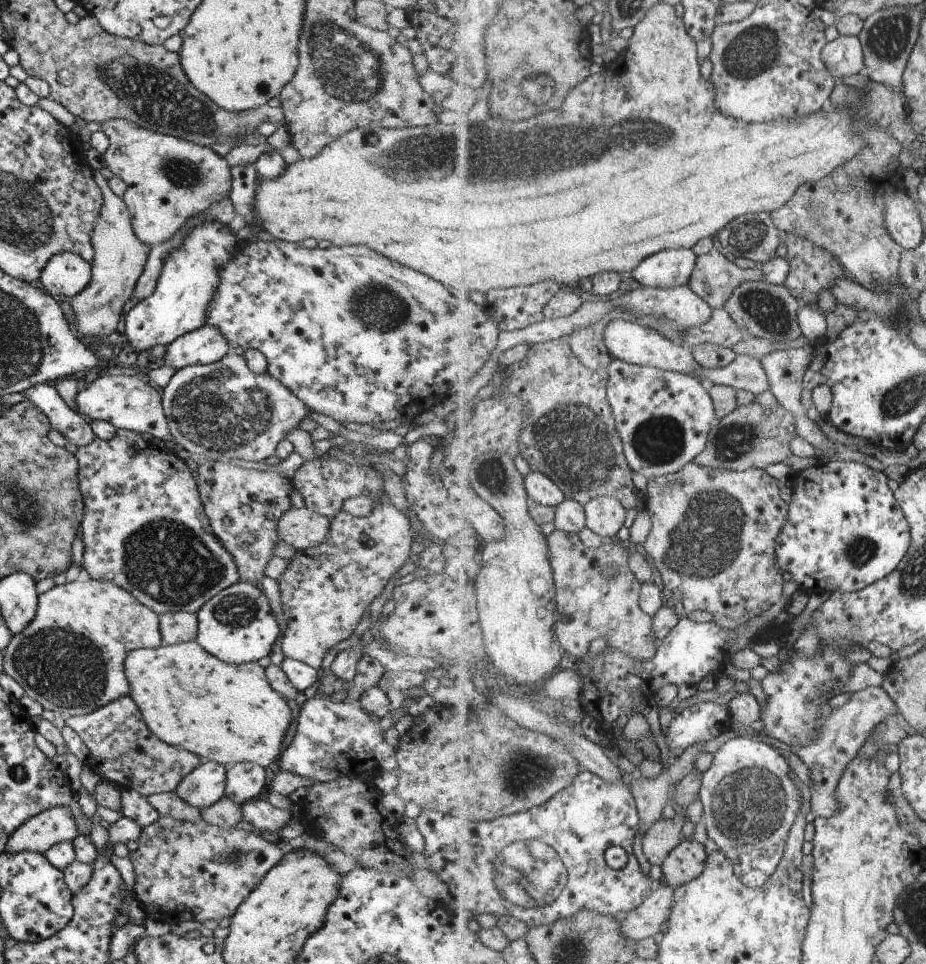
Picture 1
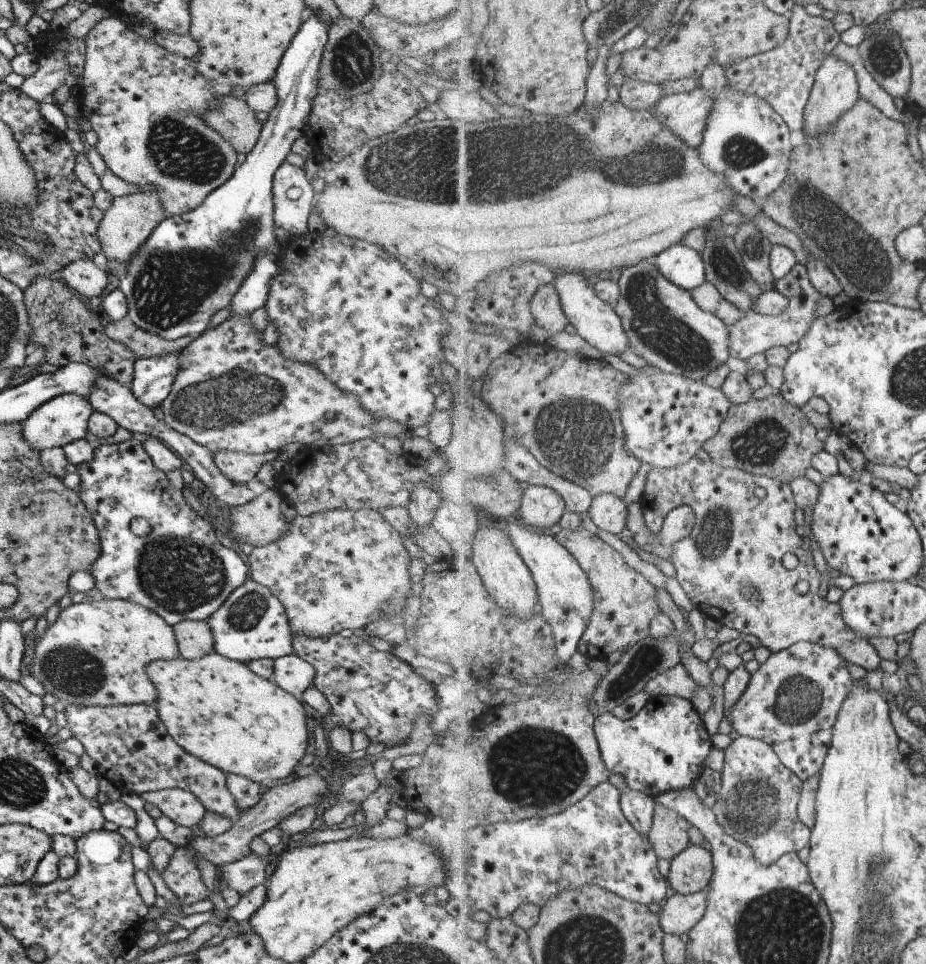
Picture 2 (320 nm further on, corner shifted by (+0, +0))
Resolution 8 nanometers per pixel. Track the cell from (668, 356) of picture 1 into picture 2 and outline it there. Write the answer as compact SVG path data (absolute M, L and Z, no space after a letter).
M578 272L556 275L554 284L571 324L579 336L605 355L619 354L625 348L630 350L630 340L620 314L617 314L616 309L597 294L595 286L591 286L586 280L587 276L584 275Z

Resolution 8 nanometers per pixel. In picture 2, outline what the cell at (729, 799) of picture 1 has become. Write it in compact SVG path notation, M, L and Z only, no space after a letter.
M739 735L724 750L726 763L722 774L721 802L726 804L726 810L735 830L735 838L748 842L754 850L756 857L764 864L769 865L781 856L790 852L803 850L809 845L812 838L812 829L800 819L798 805L803 794L804 781L799 778L780 759L776 750L764 740Z

